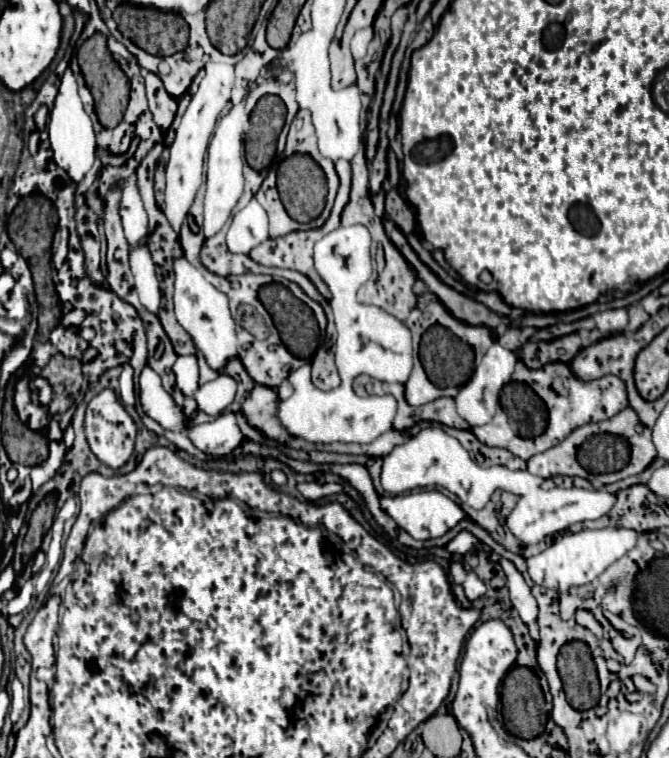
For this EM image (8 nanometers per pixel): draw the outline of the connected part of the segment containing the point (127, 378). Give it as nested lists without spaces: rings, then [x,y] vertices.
[[[123,365],[121,377],[119,377],[119,395],[125,405],[135,405],[135,381],[133,381],[133,367]]]

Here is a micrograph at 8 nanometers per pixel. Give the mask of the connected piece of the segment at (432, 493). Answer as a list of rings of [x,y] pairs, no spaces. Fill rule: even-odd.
[[[421,489],[421,491],[403,493],[403,495],[387,495],[381,499],[381,507],[401,529],[405,529],[415,539],[441,537],[465,517],[461,505],[451,501],[445,493],[437,489]]]

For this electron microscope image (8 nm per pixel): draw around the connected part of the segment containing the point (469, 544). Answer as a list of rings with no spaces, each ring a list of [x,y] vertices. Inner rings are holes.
[[[459,531],[449,543],[447,543],[447,549],[451,551],[451,553],[467,553],[467,551],[471,551],[471,549],[477,549],[477,551],[483,551],[485,547],[477,541],[477,537],[473,537],[473,535],[469,535],[469,531]]]

